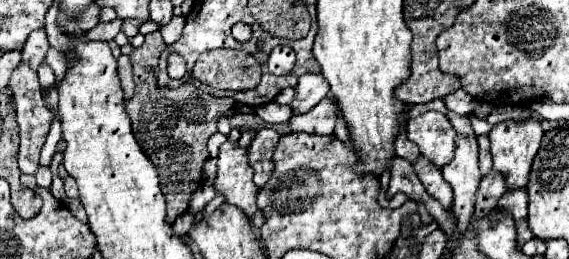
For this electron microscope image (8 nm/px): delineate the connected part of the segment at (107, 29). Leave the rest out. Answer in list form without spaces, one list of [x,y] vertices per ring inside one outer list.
[[[114,18],[110,22],[102,22],[102,24],[96,24],[92,30],[90,30],[90,36],[92,40],[112,40],[120,30],[122,30],[122,24],[124,20],[122,18]]]

